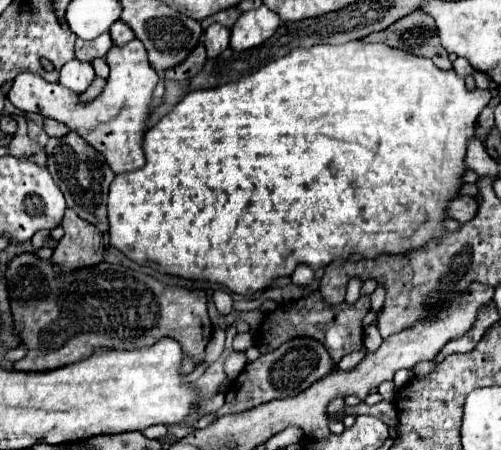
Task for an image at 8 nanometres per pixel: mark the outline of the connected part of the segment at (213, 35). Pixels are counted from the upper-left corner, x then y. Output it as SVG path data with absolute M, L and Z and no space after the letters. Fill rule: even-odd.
M211 23L205 29L205 49L207 49L207 57L217 57L219 53L223 53L229 47L229 37L231 37L231 29L221 25L221 23Z

